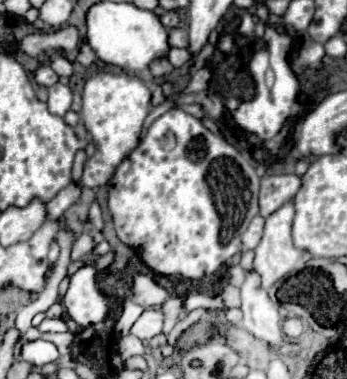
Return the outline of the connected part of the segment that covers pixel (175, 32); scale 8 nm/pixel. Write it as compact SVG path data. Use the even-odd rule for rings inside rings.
M173 28L168 31L169 44L174 48L188 48L188 30ZM172 35L172 39L170 39Z

